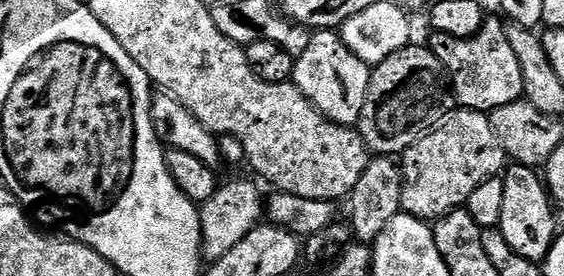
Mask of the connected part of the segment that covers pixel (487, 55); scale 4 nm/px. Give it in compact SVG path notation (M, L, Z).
M488 16L477 35L465 39L444 33L430 34L429 48L443 65L454 100L456 97L462 108L475 109L478 113L490 114L492 109L505 107L524 96L521 63L517 63L517 55L513 55L513 47L506 37L508 26L496 17Z

